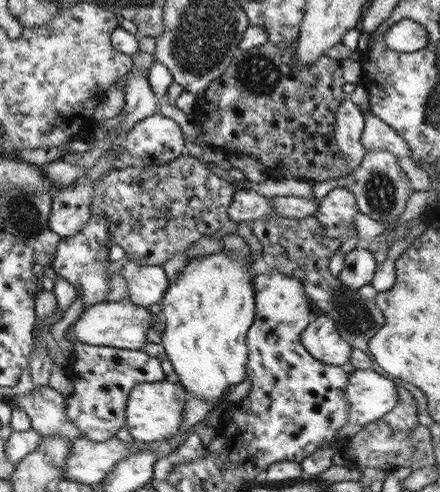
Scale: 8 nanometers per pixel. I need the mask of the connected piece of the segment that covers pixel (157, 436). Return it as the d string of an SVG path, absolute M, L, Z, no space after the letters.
M160 382L137 384L127 395L124 409L124 426L133 441L148 444L173 437L179 430L181 412L188 396L177 384Z

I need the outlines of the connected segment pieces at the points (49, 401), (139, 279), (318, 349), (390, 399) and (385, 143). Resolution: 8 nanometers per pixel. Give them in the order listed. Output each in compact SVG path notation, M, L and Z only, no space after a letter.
M41 386L29 395L11 397L13 404L30 419L31 429L40 437L63 437L69 442L81 437L81 432L65 416L65 397L53 388Z
M126 257L123 262L118 274L126 282L127 299L138 307L160 304L169 281L162 265L137 264Z
M325 315L316 317L301 331L300 341L313 358L338 367L348 361L352 350Z
M353 369L345 387L347 424L339 429L340 439L348 439L365 423L381 419L395 407L397 395L391 380L372 369Z
M374 114L365 118L365 129L360 136L360 142L366 150L387 150L395 157L409 157L408 150L402 138Z

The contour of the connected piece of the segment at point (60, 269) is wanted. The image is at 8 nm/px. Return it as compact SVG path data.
M91 214L82 229L73 236L61 238L56 246L56 251L50 263L53 276L60 276L63 280L76 286L78 294L83 302L82 308L89 308L92 304L105 301L105 295L109 290L111 275L105 273L108 265L104 242L108 238L106 220L98 214Z

